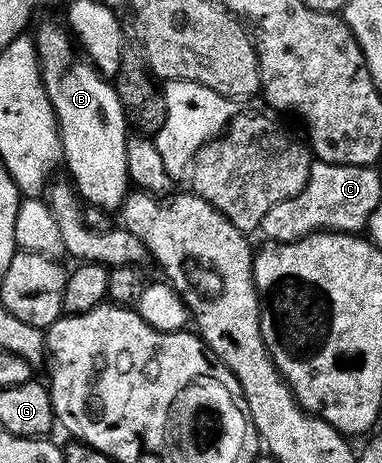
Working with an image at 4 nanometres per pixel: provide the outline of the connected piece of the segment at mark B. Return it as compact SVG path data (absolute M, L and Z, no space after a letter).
M48 20L38 24L35 25L34 43L40 56L40 77L60 127L63 167L68 167L67 175L81 201L105 210L119 209L130 191L126 170L130 125L124 116L122 102L118 102L113 81L105 78L81 55L63 23Z

